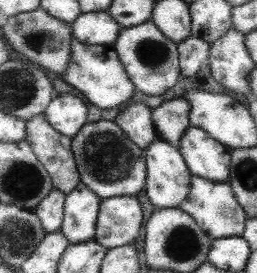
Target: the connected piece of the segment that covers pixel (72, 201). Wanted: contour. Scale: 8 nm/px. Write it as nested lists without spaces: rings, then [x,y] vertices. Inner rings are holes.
[[[81,183],[65,194],[63,219],[58,231],[66,237],[68,244],[93,240],[100,200]]]

